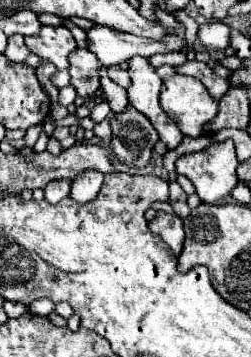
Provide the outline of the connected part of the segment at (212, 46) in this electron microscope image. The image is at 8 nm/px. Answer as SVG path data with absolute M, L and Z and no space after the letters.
M225 22L201 24L197 40L205 50L227 50L231 44L231 26Z

